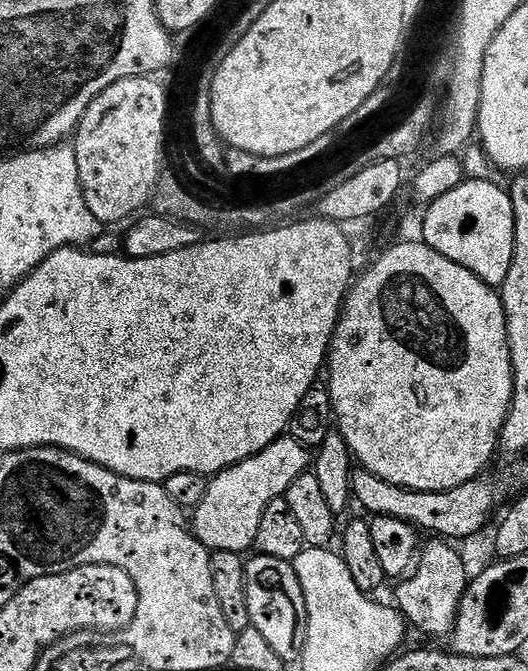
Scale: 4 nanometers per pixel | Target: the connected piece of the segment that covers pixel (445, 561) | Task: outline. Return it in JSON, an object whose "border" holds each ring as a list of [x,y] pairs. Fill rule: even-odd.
{"border":[[[449,543],[430,544],[421,549],[413,574],[403,579],[396,590],[395,605],[405,621],[428,634],[431,630],[455,629],[460,600],[470,580],[468,566],[454,556],[454,547]]]}

